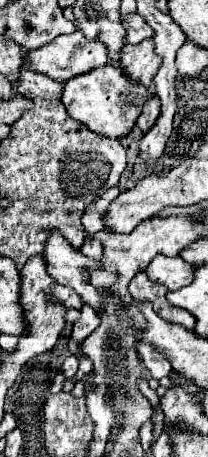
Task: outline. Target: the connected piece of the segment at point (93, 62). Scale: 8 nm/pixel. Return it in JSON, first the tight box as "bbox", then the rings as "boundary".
{"bbox":[26,30,108,82],"boundary":[[[76,30],[66,36],[54,38],[50,44],[26,54],[26,60],[36,72],[42,72],[58,82],[64,82],[76,74],[88,72],[90,68],[100,68],[108,64],[106,44],[98,40],[86,40],[86,36]]]}

